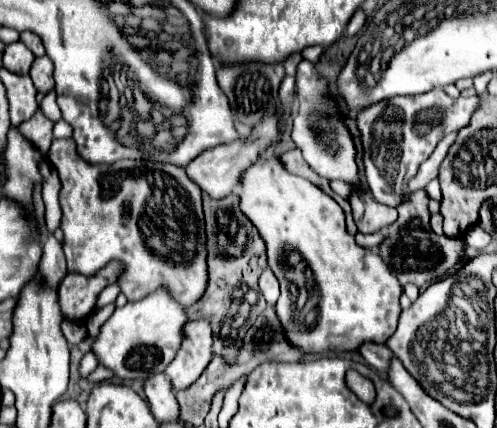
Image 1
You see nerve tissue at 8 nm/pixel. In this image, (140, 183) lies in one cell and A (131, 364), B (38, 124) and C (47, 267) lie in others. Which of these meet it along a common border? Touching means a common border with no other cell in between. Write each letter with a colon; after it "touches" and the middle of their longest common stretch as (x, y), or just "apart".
A: touches (155, 291)
B: touches (48, 146)
C: touches (64, 258)

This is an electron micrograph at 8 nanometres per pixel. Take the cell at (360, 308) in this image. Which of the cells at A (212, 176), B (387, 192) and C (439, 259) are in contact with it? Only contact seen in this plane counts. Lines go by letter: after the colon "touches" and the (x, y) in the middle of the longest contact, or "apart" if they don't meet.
A: touches (248, 166)
B: apart
C: touches (389, 267)

